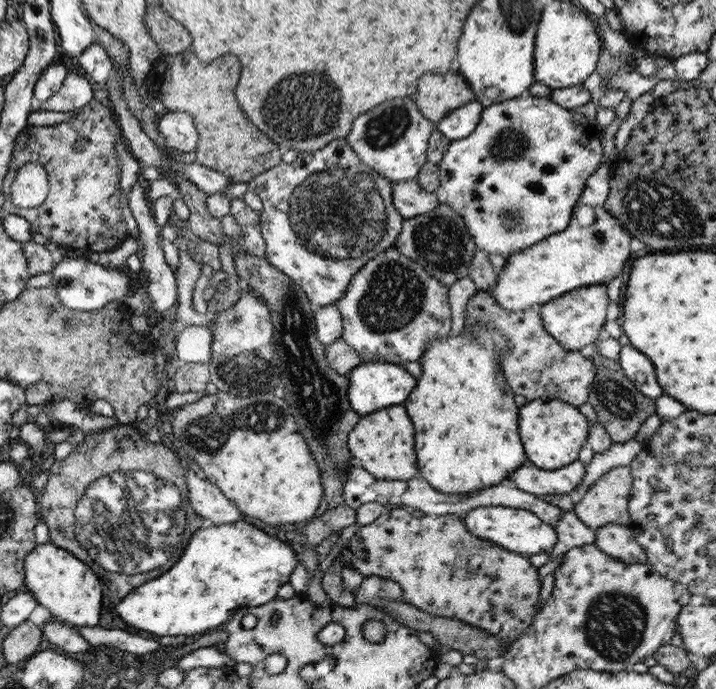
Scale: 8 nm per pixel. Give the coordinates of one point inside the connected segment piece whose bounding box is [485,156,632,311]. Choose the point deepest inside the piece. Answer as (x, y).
(593, 249)

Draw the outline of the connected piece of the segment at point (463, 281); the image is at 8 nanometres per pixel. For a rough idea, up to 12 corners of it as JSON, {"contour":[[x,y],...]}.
{"contour":[[468,276],[447,288],[449,334],[463,331],[467,300],[475,293]]}

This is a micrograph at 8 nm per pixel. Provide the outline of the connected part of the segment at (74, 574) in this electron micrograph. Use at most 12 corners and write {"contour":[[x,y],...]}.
{"contour":[[51,544],[23,562],[24,590],[59,622],[95,626],[101,581]]}

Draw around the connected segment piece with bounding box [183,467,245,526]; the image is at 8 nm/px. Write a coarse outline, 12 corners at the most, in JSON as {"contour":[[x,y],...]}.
{"contour":[[183,469],[189,504],[215,526],[245,519],[215,485]]}

